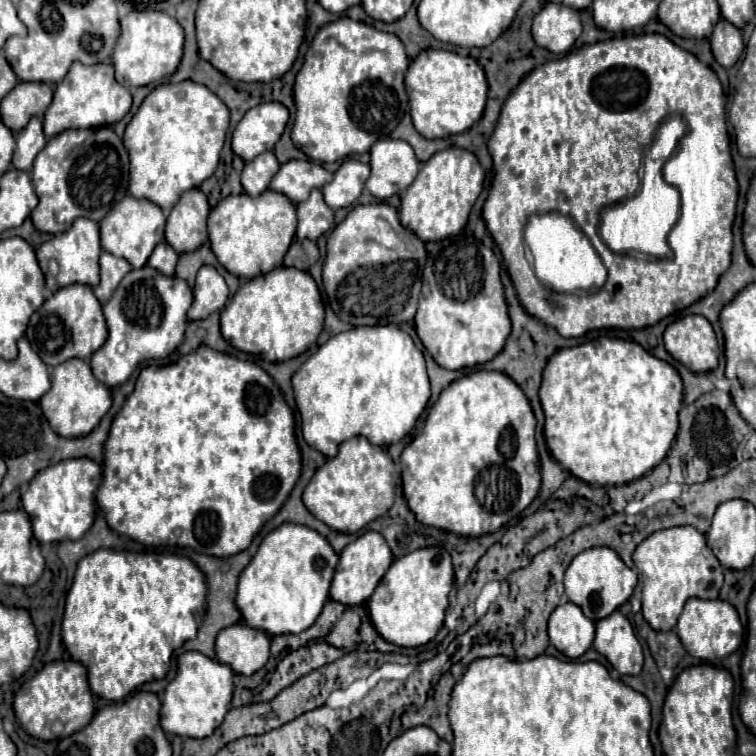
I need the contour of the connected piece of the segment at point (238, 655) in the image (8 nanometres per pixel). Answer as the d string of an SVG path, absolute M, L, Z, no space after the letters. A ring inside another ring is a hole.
M242 622L224 628L216 638L216 658L236 674L254 674L270 656L270 636Z

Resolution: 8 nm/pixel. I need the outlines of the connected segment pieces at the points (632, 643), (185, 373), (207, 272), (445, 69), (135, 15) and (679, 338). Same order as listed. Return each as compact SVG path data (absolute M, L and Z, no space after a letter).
M620 610L596 622L594 648L604 654L620 674L638 674L642 670L642 646L630 620Z
M198 346L194 352L182 356L178 362L168 366L146 366L136 378L134 392L126 398L122 410L114 416L104 452L104 474L102 484L96 492L96 502L106 514L108 526L132 540L146 546L190 546L202 554L210 556L232 556L246 550L254 534L280 510L286 502L290 490L300 476L300 450L294 436L294 416L282 400L280 388L274 384L272 376L250 360L240 360L236 356L212 350L208 346Z
M202 266L196 276L194 302L188 310L188 320L202 320L216 310L222 310L228 300L228 286L214 266Z
M428 48L412 60L404 82L410 98L414 128L424 138L446 138L450 134L460 134L478 122L484 112L488 94L486 72L470 56Z
M134 10L120 20L120 38L114 46L114 68L118 84L146 86L150 82L162 80L164 76L174 74L182 60L184 30L176 18L158 10Z
M688 314L668 324L664 346L692 372L710 372L718 366L720 348L716 334L708 318L700 314Z

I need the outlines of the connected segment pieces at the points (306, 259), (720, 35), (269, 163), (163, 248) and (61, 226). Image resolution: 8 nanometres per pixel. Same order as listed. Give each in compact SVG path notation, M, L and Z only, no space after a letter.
M294 240L284 256L284 266L308 270L318 260L318 246L314 240Z
M720 18L720 22L716 24L716 28L714 28L712 36L710 36L710 44L712 44L714 58L724 68L734 66L738 62L742 50L744 50L742 32L724 18Z
M262 152L254 160L246 162L242 170L242 186L244 192L250 196L258 196L264 192L272 180L272 176L278 172L280 164L274 156L274 152Z
M162 242L162 244L158 244L158 248L154 248L154 252L148 260L148 266L160 270L166 276L174 276L176 262L178 262L178 254L174 252L174 248L170 248L170 244Z
M110 126L66 130L50 138L34 160L32 184L40 202L32 212L32 222L48 234L66 232L80 216L100 222L128 194L128 180L128 152Z

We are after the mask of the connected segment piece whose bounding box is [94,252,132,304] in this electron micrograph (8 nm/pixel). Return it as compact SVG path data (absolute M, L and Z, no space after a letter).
M102 252L100 254L100 284L94 288L96 298L102 304L106 304L110 300L110 296L114 294L116 286L120 284L120 280L130 270L132 270L132 266L126 260L118 258L118 256L110 254L110 252Z

